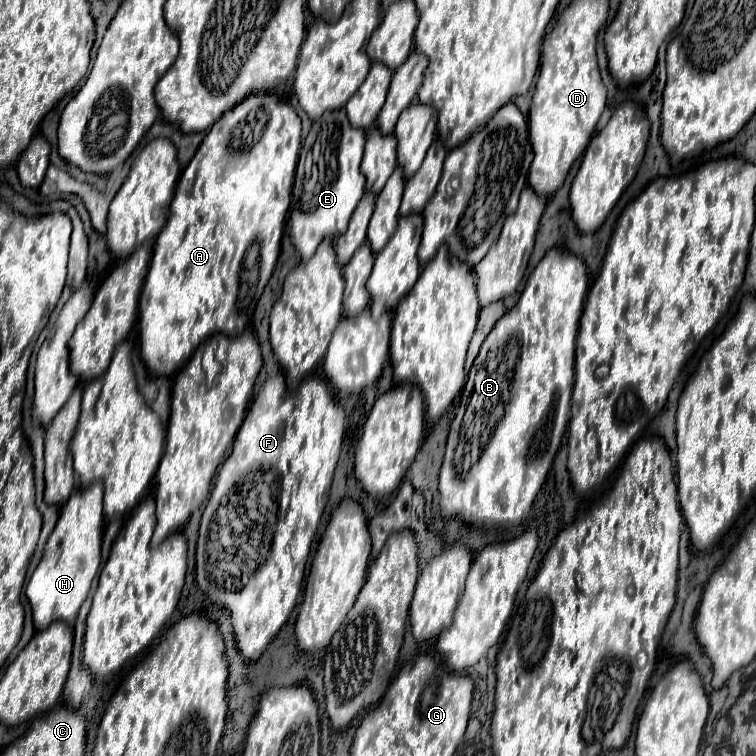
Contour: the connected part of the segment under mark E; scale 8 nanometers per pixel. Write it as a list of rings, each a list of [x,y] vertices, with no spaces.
[[[343,109],[325,113],[319,121],[315,121],[307,139],[303,141],[293,185],[297,215],[291,215],[289,219],[293,245],[297,247],[303,261],[313,257],[321,239],[345,233],[349,217],[365,191],[365,175],[359,169],[363,145],[365,131],[351,127]]]

